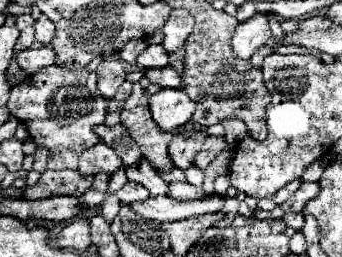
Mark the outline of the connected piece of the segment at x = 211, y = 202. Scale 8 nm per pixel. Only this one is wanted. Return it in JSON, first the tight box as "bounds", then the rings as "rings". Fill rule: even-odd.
{"bounds":[130,195,224,223],"rings":[[[162,195],[162,197],[148,197],[144,201],[130,203],[130,207],[138,215],[160,223],[180,221],[180,219],[192,217],[194,213],[216,213],[222,209],[222,205],[224,205],[224,199],[220,195],[212,195],[200,201],[176,201],[172,197]]]}

